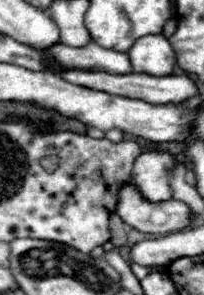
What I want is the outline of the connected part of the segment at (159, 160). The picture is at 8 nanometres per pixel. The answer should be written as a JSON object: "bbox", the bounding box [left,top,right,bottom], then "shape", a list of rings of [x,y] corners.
{"bbox":[133,151,175,201],"shape":[[[149,151],[141,153],[133,165],[133,183],[137,185],[145,201],[167,201],[171,199],[171,187],[165,177],[165,169],[173,167],[175,159],[169,153]]]}

